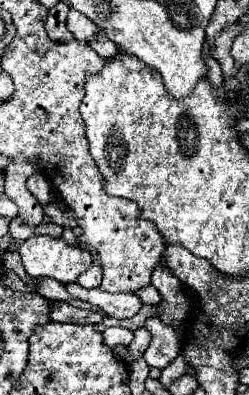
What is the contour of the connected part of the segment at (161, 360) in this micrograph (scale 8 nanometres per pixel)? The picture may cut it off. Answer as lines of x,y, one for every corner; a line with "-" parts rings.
157,315
147,317
145,329
149,329
149,333
153,335
153,341
151,341
151,345
143,357
145,357
149,367
165,369
179,355
182,337
173,327
161,323
161,319

